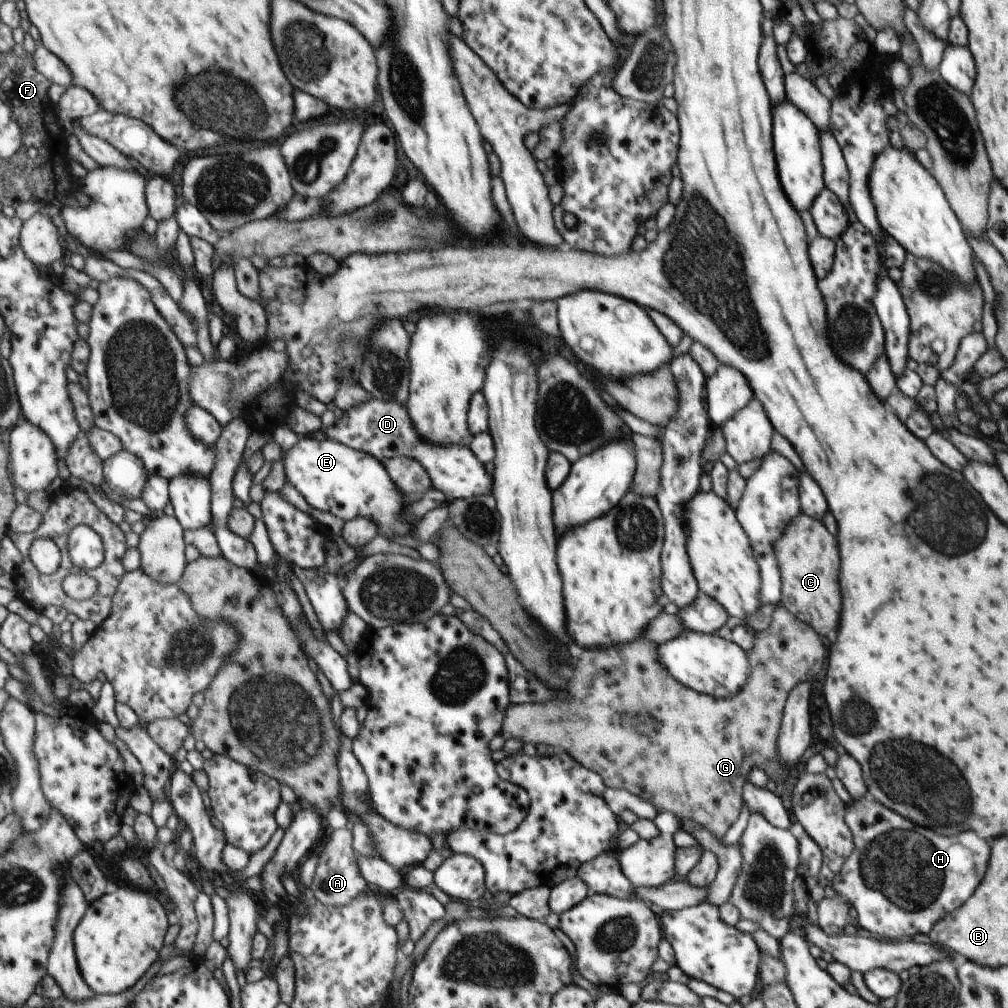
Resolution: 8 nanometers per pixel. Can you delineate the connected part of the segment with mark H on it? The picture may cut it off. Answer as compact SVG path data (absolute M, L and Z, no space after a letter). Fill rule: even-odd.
M868 795L845 804L845 824L853 834L854 851L843 863L840 873L832 880L831 888L854 907L858 916L858 928L885 939L899 941L912 938L916 934L928 935L938 920L961 908L984 882L988 874L992 846L990 841L975 831L940 836L928 828L912 824L910 820L902 818L900 814L892 812Z

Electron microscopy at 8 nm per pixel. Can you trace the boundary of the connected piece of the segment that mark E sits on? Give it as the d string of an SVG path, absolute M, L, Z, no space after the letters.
M301 438L287 452L284 462L289 482L312 507L320 511L332 513L345 522L352 521L357 517L370 517L378 524L380 534L390 540L396 536L411 534L411 528L416 525L409 525L400 520L400 513L403 508L410 504L403 502L403 493L397 488L397 485L394 485L388 470L369 453L358 451L335 439L315 440Z

